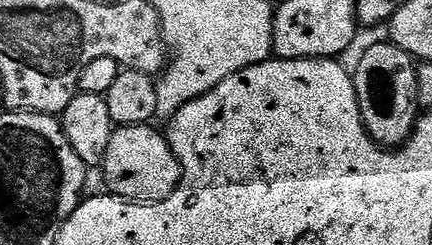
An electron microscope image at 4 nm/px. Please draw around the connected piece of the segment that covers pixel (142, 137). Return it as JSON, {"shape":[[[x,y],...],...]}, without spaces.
{"shape":[[[147,125],[143,126],[125,126],[117,129],[110,144],[106,148],[106,156],[102,173],[104,173],[104,182],[108,186],[128,186],[127,197],[137,202],[161,202],[163,198],[169,198],[180,183],[180,165],[174,156],[174,152],[168,147],[168,139],[163,133],[156,130],[148,130]]]}

